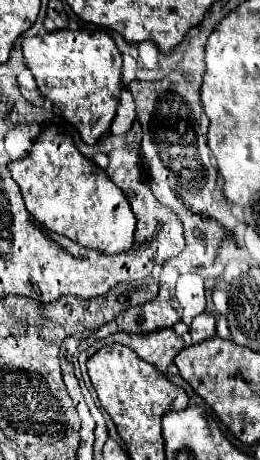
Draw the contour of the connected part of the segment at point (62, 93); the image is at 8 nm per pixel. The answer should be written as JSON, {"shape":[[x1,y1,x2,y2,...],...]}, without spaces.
{"shape":[[58,29,42,37,36,35,24,39,22,51,26,65,38,83,40,93,50,99,60,109,62,117,78,129,84,143,96,143,100,135,110,129,110,123,116,117,116,107,122,89,122,57,112,37,104,31,88,33]]}

